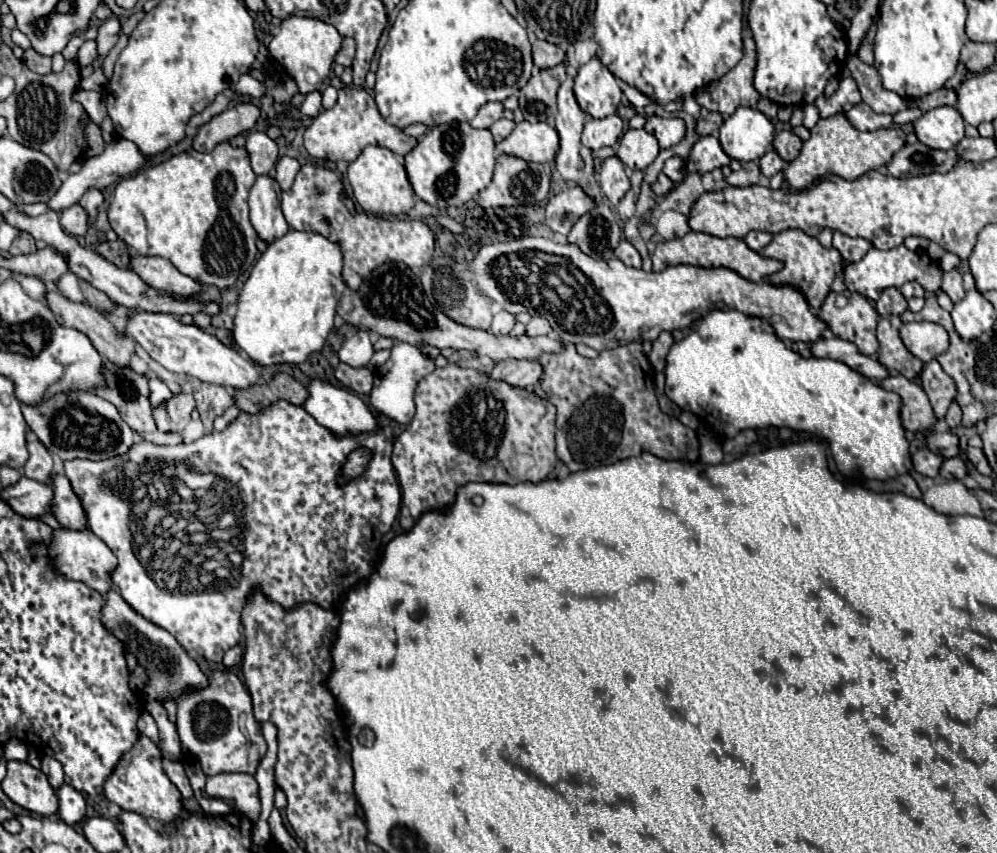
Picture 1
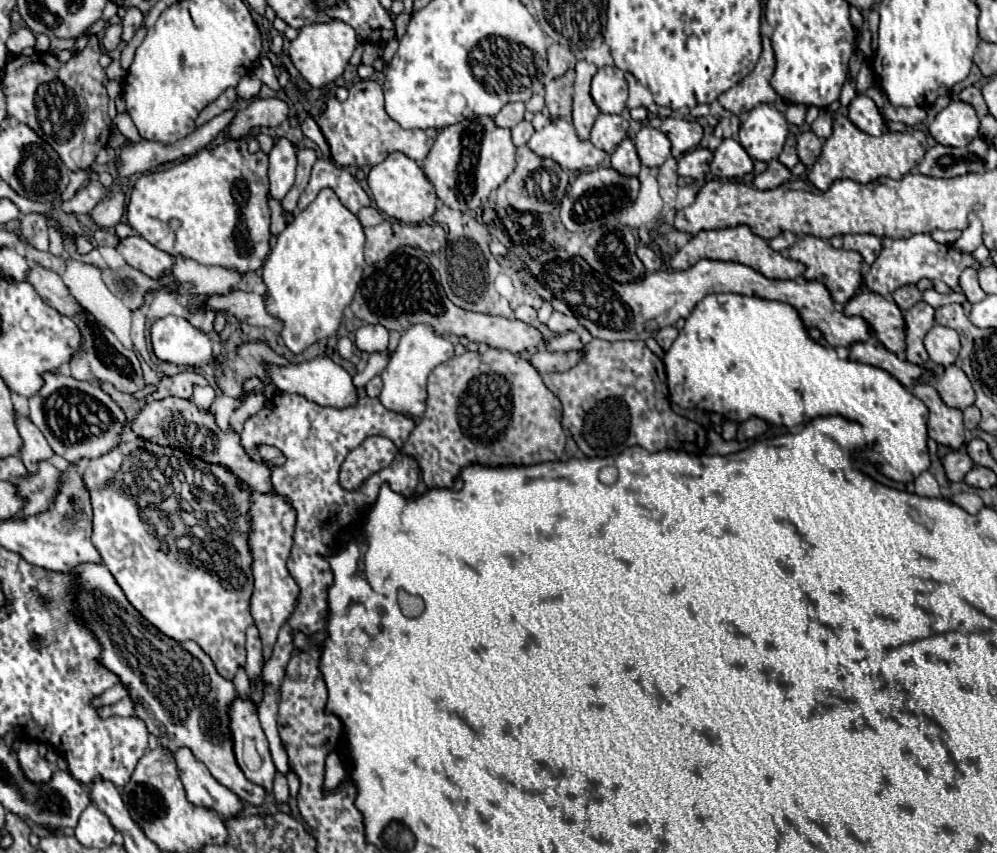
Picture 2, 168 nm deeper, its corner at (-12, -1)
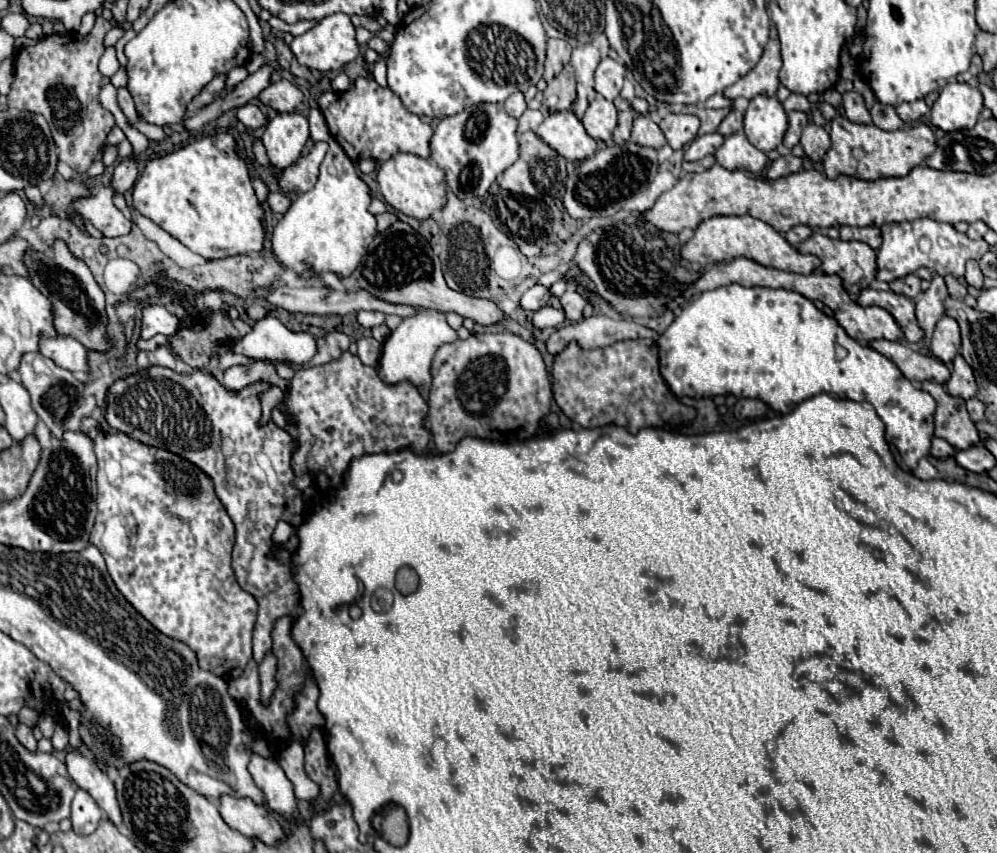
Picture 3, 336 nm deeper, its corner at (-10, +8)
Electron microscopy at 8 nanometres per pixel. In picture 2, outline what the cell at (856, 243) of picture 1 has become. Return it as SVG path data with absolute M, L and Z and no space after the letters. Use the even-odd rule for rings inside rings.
M848 234L844 236L844 250L856 250L862 254L866 264L872 264L880 254L882 240L874 234Z

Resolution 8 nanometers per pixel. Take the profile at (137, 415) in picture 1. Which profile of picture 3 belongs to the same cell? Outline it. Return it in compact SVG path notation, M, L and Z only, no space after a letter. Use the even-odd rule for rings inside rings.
M56 241L50 249L52 257L42 251L30 249L24 261L32 275L32 283L40 289L46 297L50 297L54 305L54 325L60 337L72 337L82 343L88 351L108 353L112 349L110 335L108 335L108 317L104 309L104 293L94 281L90 269L70 255L68 247L62 241Z

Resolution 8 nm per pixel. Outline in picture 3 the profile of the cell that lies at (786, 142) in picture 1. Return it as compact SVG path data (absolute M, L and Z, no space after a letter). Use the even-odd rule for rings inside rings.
M808 123L806 129L802 131L800 145L802 145L806 157L810 157L812 161L822 161L824 153L830 149L830 135L826 133L824 127Z

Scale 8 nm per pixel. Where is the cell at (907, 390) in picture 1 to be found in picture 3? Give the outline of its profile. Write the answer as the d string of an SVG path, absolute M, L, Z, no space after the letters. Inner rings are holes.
M924 381L922 391L928 391L936 399L934 435L948 441L954 449L968 449L980 443L976 425L970 421L964 399L952 397L940 383Z

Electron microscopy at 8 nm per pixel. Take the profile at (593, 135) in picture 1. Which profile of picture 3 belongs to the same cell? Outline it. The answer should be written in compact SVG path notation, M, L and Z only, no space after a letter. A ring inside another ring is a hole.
M600 95L588 105L586 115L582 119L586 133L596 141L604 141L604 143L612 141L612 131L616 127L616 121L618 121L618 111L614 103L606 101Z

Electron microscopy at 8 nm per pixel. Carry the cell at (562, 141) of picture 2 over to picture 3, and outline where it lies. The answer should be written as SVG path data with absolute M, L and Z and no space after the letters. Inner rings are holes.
M572 111L550 113L538 127L536 135L566 161L582 161L592 157L598 149L596 141L584 131Z

